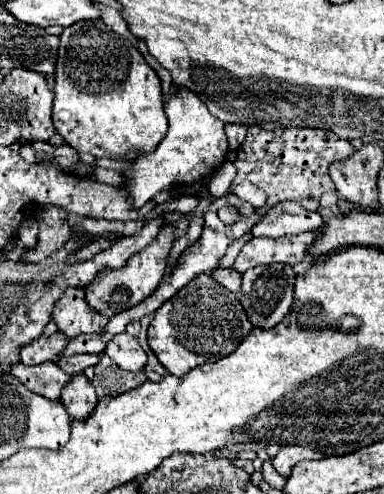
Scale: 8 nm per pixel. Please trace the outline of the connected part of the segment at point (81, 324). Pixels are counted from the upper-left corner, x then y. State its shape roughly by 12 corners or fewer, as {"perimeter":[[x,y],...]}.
{"perimeter":[[68,287],[52,319],[70,339],[100,333],[110,321]]}

